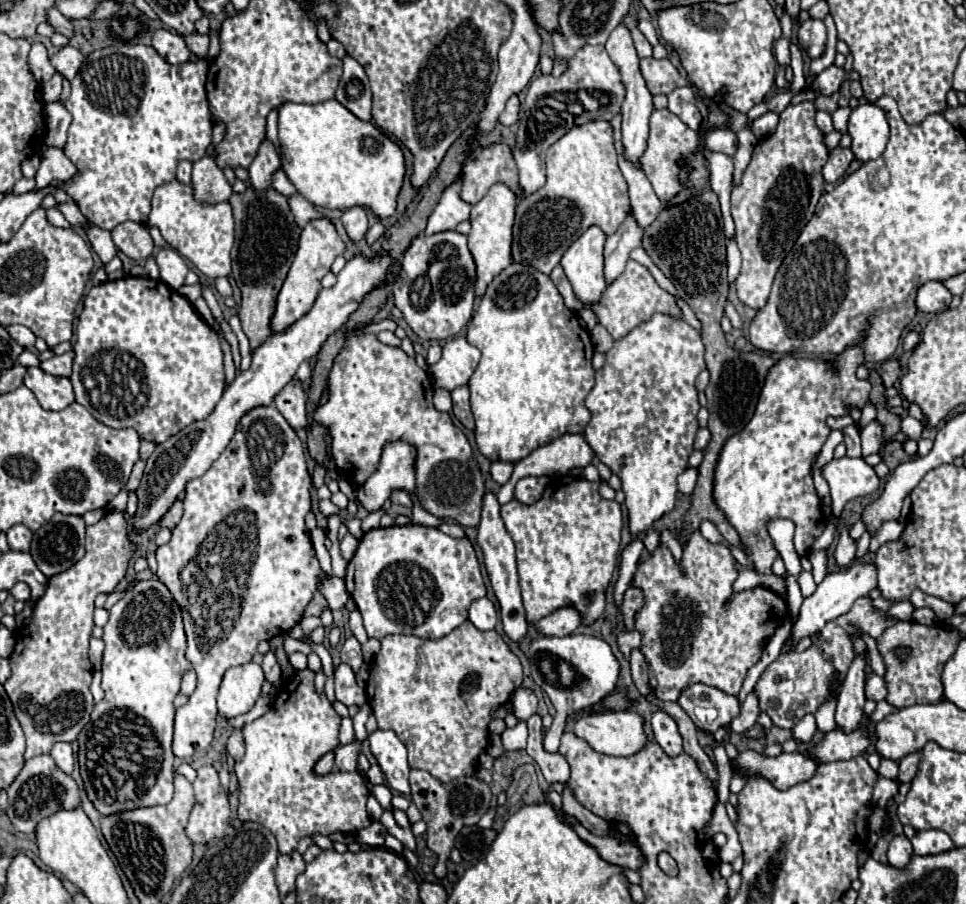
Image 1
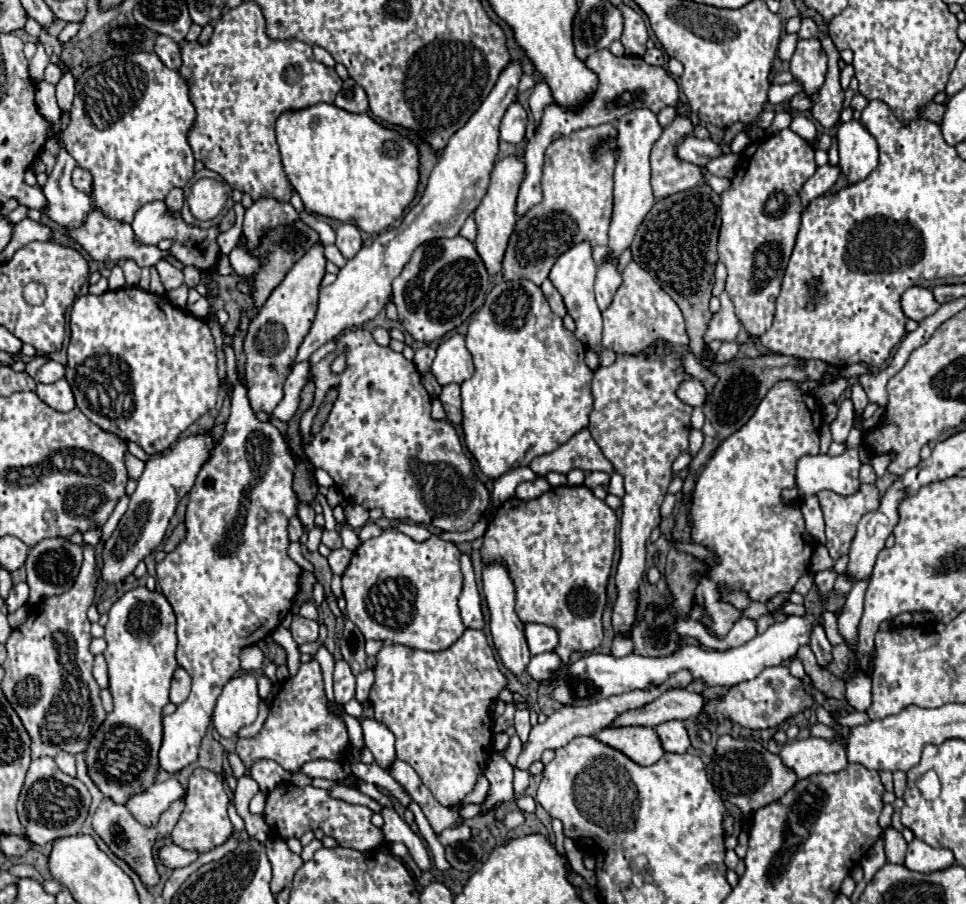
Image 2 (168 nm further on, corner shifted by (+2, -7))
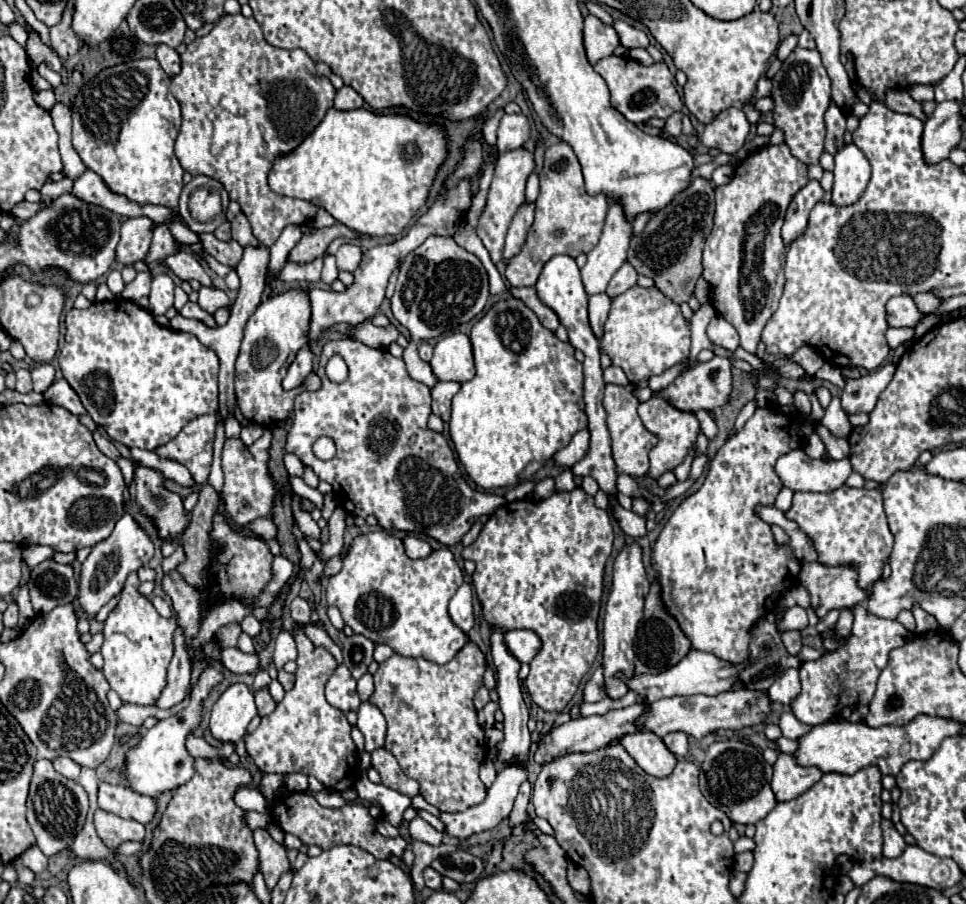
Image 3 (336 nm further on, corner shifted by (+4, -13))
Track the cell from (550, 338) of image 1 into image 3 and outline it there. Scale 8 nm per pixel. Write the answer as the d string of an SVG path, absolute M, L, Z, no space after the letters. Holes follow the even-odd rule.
M508 297L502 299L498 303L492 305L492 309L472 327L470 333L472 339L472 347L474 347L474 361L476 361L476 375L474 379L462 383L460 391L454 395L452 399L452 417L450 417L450 439L454 443L454 451L458 453L458 461L464 465L468 477L482 489L502 489L502 487L514 487L524 479L530 479L538 469L542 469L546 465L548 459L552 459L552 455L556 451L560 451L562 447L566 447L570 443L570 439L574 437L574 433L578 433L580 429L588 427L588 419L584 413L584 401L582 401L582 383L584 383L584 375L582 375L582 363L578 363L574 359L574 347L570 343L562 343L560 339L556 339L556 335L552 331L548 331L546 327L542 327L542 323L538 321L538 317L534 315L534 311L530 307L526 307L520 299L516 297Z

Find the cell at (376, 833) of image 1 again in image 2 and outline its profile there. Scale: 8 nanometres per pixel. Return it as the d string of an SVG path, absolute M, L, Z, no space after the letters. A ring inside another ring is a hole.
M382 813L384 817L384 825L382 825L382 833L384 833L384 841L386 843L404 843L410 851L410 855L414 857L416 865L422 871L428 871L430 865L430 857L428 857L428 849L422 845L422 839L410 829L410 825L398 817L398 813Z

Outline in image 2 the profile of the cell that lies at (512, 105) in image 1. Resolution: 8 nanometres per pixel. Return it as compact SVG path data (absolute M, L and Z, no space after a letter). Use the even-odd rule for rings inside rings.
M512 103L502 117L500 139L508 143L520 143L526 131L526 111L520 103Z

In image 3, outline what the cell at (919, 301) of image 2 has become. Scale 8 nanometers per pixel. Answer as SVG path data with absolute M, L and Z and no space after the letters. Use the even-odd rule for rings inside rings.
M898 295L886 303L886 323L890 327L916 327L922 319L922 313L914 305L912 297Z

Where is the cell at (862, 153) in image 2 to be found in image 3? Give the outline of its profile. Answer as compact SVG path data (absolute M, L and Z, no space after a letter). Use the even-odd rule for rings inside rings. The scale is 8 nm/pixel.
M854 143L840 149L834 155L834 161L836 167L832 171L834 173L832 205L836 207L854 205L862 197L870 181L870 163Z

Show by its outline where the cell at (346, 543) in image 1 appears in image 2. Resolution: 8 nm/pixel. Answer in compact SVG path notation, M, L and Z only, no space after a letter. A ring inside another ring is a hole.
M326 531L322 533L322 543L330 549L340 549L342 547L342 539L340 539L340 533L338 531Z

